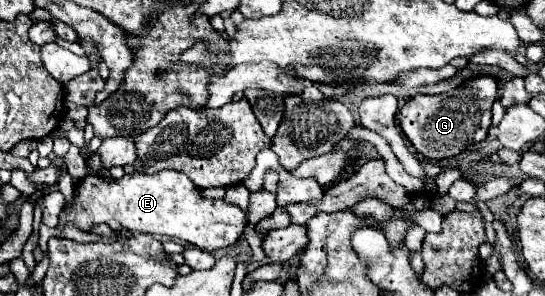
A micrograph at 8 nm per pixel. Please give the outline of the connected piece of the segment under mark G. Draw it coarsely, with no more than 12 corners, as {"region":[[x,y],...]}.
{"region":[[498,82],[408,100],[398,122],[426,160],[488,136]]}

